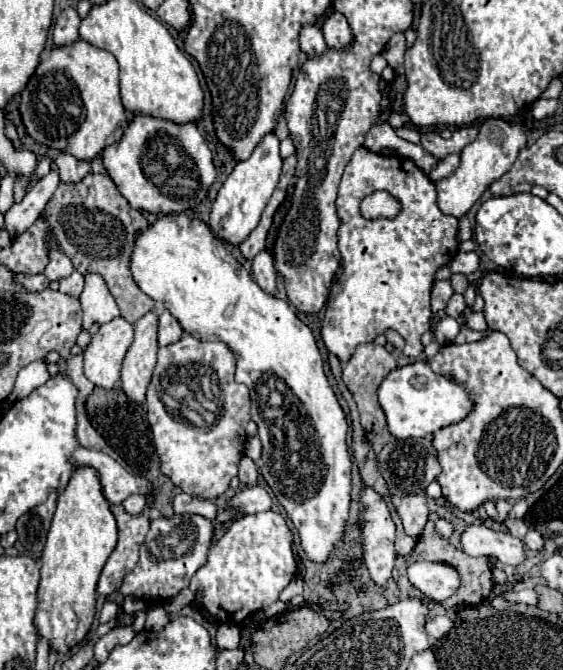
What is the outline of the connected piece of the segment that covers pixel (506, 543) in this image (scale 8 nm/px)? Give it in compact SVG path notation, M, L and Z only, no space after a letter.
M472 524L464 530L462 550L470 556L490 556L510 566L520 566L526 560L524 544L518 538L486 528L484 524Z

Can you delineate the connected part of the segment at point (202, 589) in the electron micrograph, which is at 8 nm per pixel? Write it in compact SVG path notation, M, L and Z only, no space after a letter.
M260 512L232 522L226 534L210 548L208 562L194 574L190 590L200 596L200 604L220 622L232 624L246 604L248 614L272 606L280 592L296 576L292 554L292 532L278 512Z

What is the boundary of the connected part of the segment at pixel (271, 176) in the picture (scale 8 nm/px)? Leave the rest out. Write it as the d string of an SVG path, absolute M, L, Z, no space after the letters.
M274 134L264 136L262 142L252 152L252 156L244 162L238 162L234 166L232 174L226 178L226 182L218 190L218 196L216 196L212 210L210 210L210 222L208 224L220 240L238 246L258 226L260 214L264 212L264 206L268 204L268 198L272 196L276 182L280 178L282 158L278 154L278 144L280 144L280 140Z

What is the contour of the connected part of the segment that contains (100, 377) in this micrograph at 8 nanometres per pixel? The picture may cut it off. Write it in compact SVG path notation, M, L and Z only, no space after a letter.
M122 316L102 324L84 350L84 374L100 388L114 388L120 378L120 366L132 344L134 326Z

